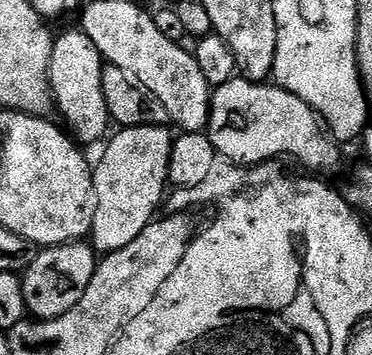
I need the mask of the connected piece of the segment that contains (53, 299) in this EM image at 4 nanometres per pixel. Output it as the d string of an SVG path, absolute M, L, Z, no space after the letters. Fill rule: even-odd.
M69 243L44 247L33 256L22 274L24 282L24 307L33 318L52 321L58 315L66 315L82 299L86 287L98 264L98 254L91 244Z

